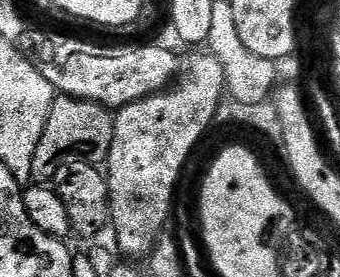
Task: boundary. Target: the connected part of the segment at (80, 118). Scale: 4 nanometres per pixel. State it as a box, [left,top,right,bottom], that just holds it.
[31,95,114,181]

